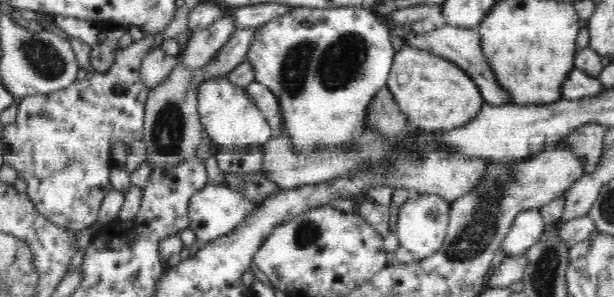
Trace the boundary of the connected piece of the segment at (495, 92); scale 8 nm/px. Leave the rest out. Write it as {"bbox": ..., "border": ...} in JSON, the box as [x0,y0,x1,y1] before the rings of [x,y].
{"bbox":[401,23,506,106],"border":[[[443,23],[441,27],[423,34],[413,33],[410,29],[406,29],[401,32],[401,36],[403,43],[409,44],[409,47],[419,48],[425,52],[429,51],[437,57],[445,58],[459,66],[465,73],[468,73],[475,85],[480,89],[485,103],[496,106],[506,104],[505,91],[502,91],[499,80],[493,75],[493,70],[491,70],[489,62],[485,59],[481,35],[477,30]]]}

